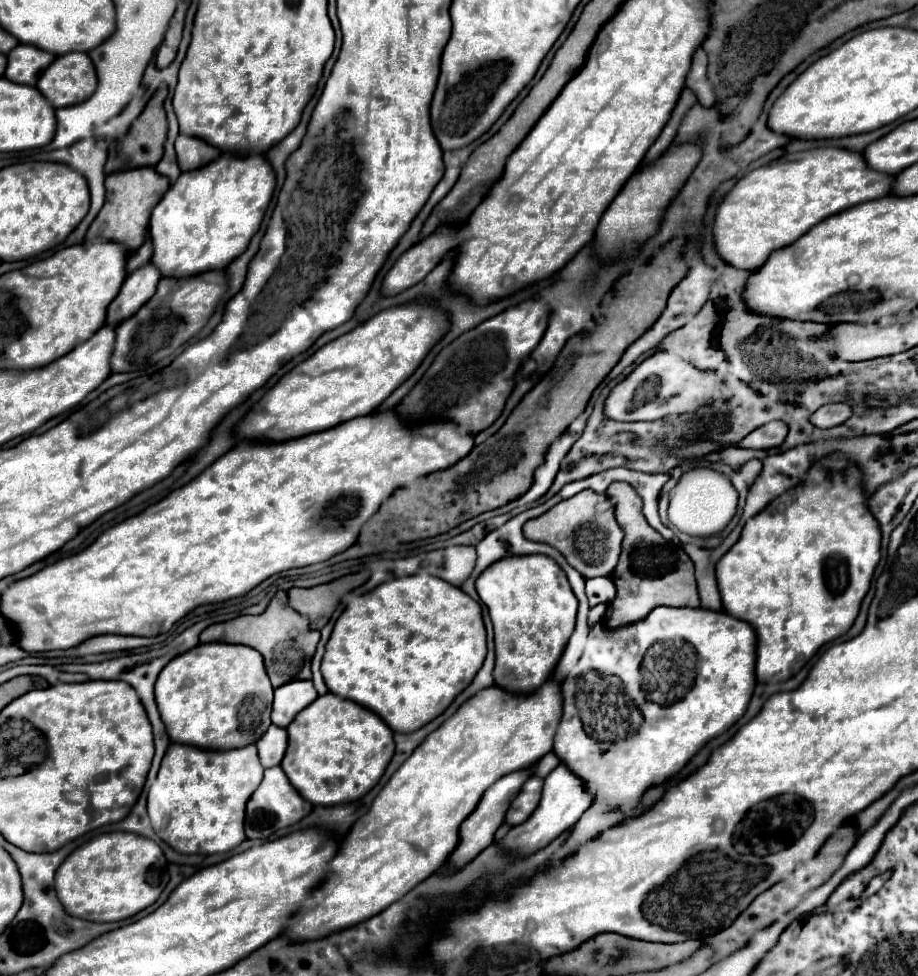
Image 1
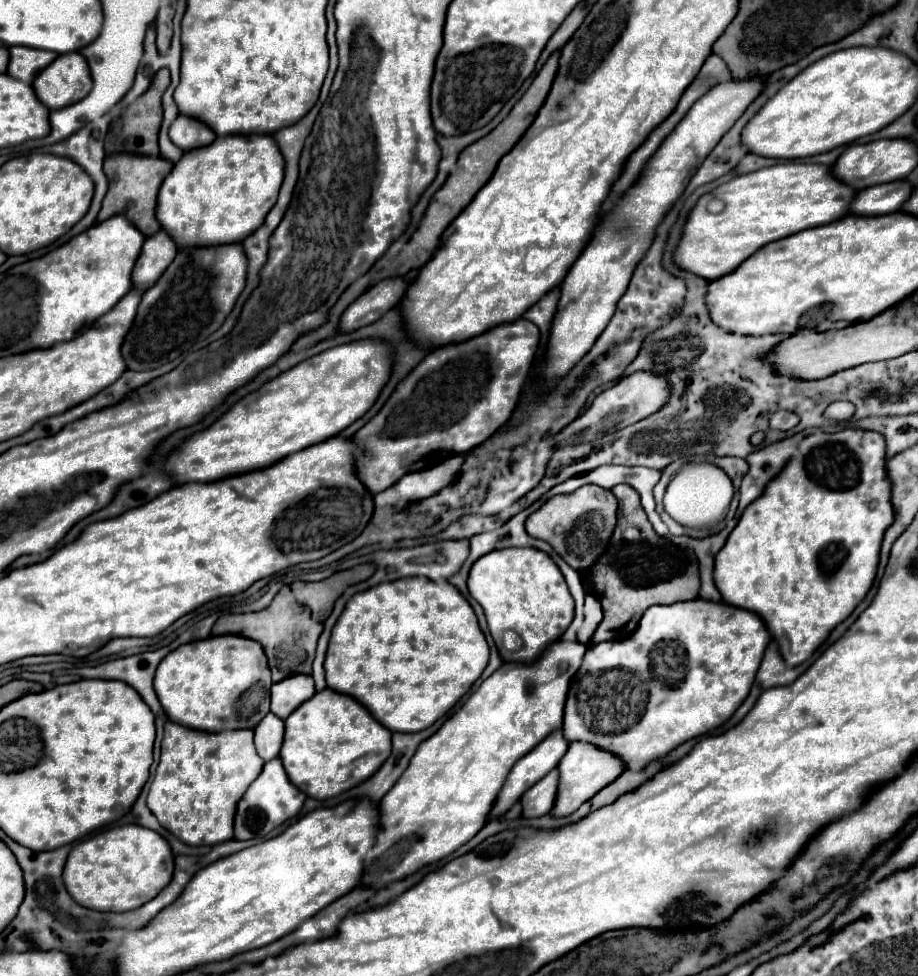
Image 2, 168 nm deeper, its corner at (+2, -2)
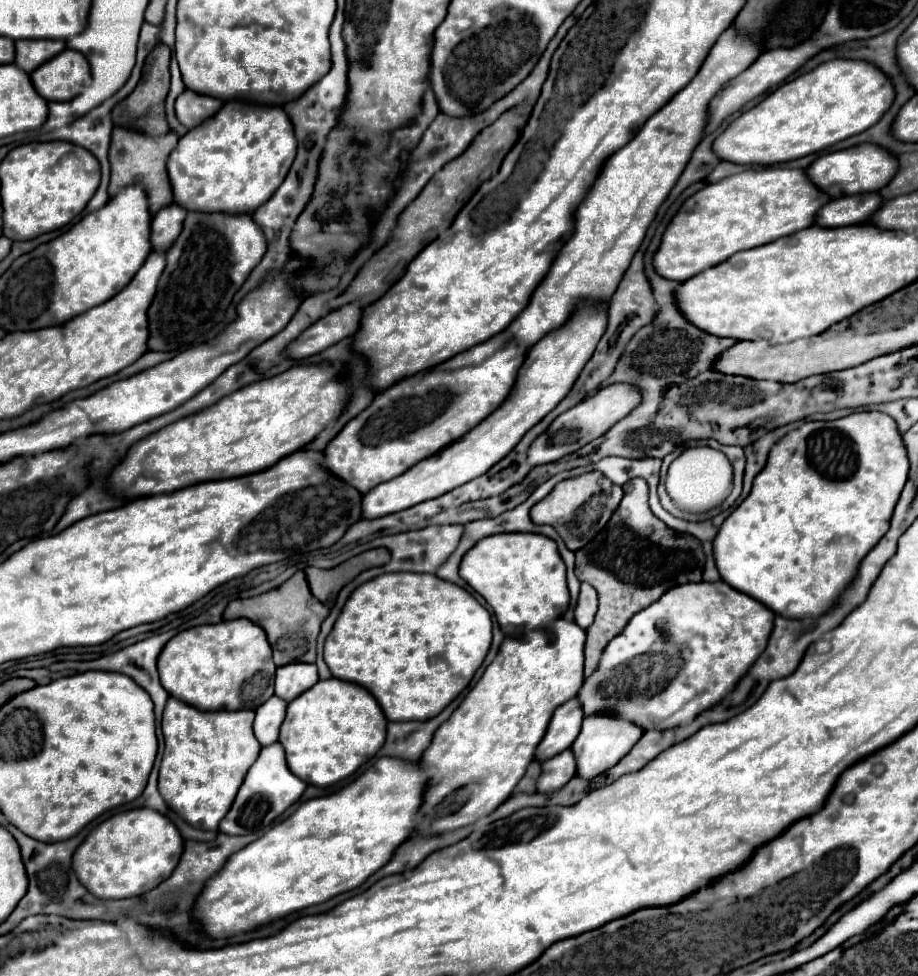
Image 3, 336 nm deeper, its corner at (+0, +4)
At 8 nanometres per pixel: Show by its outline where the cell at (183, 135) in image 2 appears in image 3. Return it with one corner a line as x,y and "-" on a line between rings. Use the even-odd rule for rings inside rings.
186,89
176,99
176,115
182,125
192,129
202,121
206,121
208,117
212,117
222,107
222,103
224,103
222,99
214,99
210,95
198,95
196,91

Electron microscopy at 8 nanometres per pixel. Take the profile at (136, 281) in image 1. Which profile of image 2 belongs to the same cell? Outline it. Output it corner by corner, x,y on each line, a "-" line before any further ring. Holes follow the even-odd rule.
164,231
148,237
132,271
132,289
144,293
152,285
156,285
156,281
162,277
164,269
168,269
176,253
178,249
174,241

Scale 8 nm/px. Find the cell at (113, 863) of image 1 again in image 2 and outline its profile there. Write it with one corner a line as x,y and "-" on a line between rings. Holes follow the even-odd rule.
120,825
78,841
64,867
70,897
92,911
124,913
152,901
172,879
174,855
166,839
140,825

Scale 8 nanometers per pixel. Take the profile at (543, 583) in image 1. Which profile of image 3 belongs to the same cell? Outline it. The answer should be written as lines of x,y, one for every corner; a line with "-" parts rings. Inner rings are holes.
488,535
466,553
460,563
460,577
496,611
494,615
506,635
518,636
548,627
568,609
566,565
558,555
556,543
546,535

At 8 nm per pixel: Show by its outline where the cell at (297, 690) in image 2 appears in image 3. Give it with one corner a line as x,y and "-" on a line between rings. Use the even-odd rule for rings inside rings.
290,663
276,671
276,695
288,703
314,683
318,683
318,669
314,663

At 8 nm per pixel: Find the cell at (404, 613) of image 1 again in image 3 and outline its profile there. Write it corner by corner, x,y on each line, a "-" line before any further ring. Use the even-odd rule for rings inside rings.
386,573
352,591
334,629
326,637
324,659
336,679
366,687
380,703
388,721
430,719
468,687
488,653
490,641
490,613
462,587
446,583
435,574

